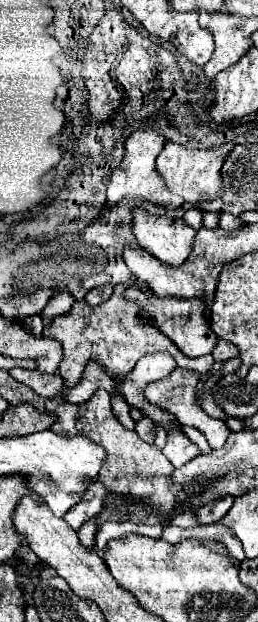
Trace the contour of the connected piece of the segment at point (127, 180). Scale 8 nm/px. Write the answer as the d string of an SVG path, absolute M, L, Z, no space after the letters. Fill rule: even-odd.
M139 129L127 139L125 157L123 157L121 165L113 169L113 175L111 175L111 181L109 181L109 187L107 187L107 203L103 205L103 209L113 209L113 205L119 205L119 201L133 199L133 197L151 201L153 205L163 207L163 209L171 209L171 211L181 207L181 203L185 199L173 195L171 191L167 191L165 183L155 173L155 159L163 149L163 141L165 141L165 137L161 133L157 133L157 131L153 131L153 129L147 129L147 131Z

